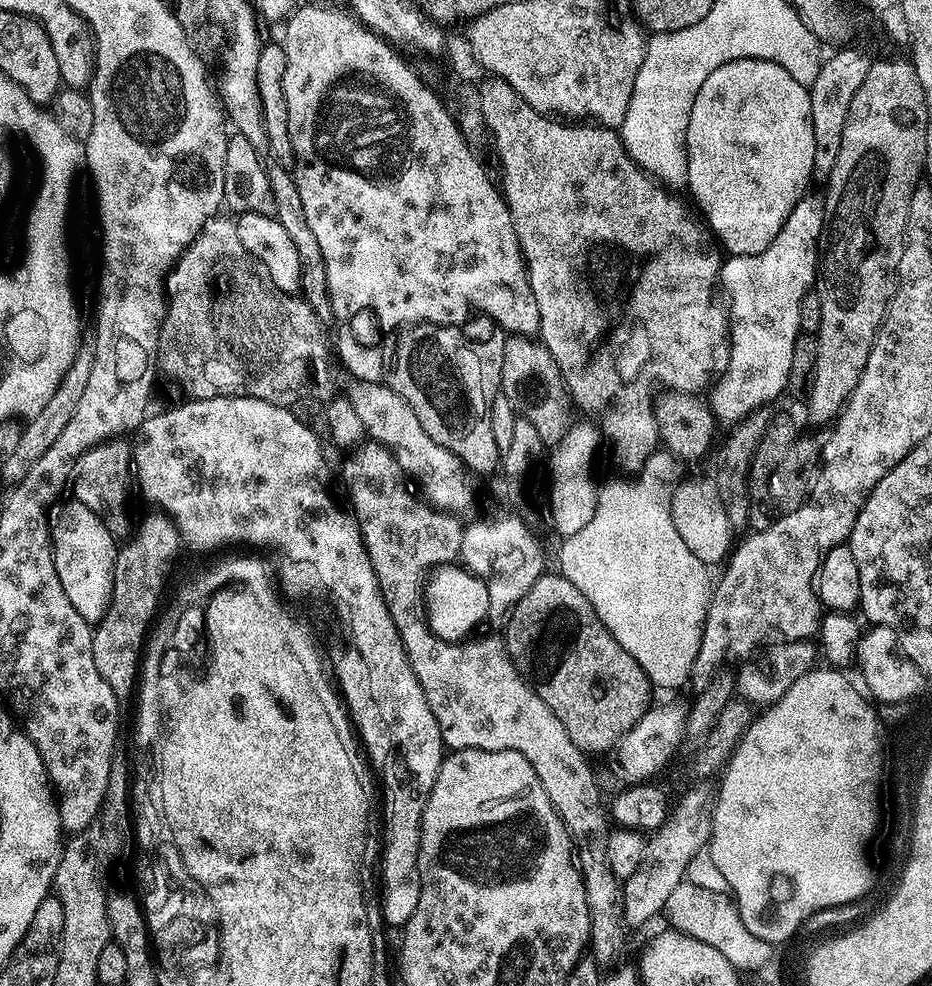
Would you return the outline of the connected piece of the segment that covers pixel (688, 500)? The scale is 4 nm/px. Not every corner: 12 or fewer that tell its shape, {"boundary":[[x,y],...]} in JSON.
{"boundary":[[711,475],[672,490],[670,518],[694,558],[715,566],[734,530]]}

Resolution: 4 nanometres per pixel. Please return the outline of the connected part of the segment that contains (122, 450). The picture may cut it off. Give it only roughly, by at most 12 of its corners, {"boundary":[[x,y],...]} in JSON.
{"boundary":[[133,445],[80,455],[71,495],[113,538],[127,537]]}

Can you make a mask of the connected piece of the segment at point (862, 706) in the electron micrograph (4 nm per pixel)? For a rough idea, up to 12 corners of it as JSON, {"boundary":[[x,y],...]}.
{"boundary":[[831,666],[749,723],[707,855],[773,946],[858,894],[882,727]]}

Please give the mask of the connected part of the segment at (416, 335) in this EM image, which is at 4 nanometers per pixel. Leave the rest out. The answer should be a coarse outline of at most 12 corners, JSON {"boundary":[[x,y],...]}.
{"boundary":[[414,324],[383,383],[473,474],[501,467],[490,430],[505,337]]}

